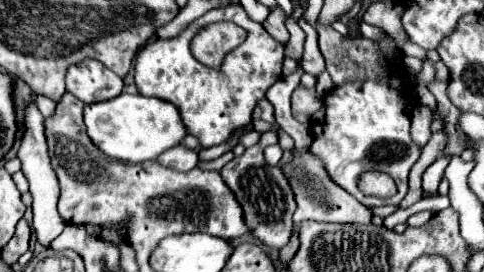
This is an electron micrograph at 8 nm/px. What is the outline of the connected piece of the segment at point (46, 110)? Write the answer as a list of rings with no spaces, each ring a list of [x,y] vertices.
[[[37,96],[35,102],[37,102],[39,112],[41,112],[45,118],[49,118],[49,116],[55,114],[55,106],[57,106],[57,104],[53,104],[53,100],[49,100],[49,98],[45,98],[45,96]]]

